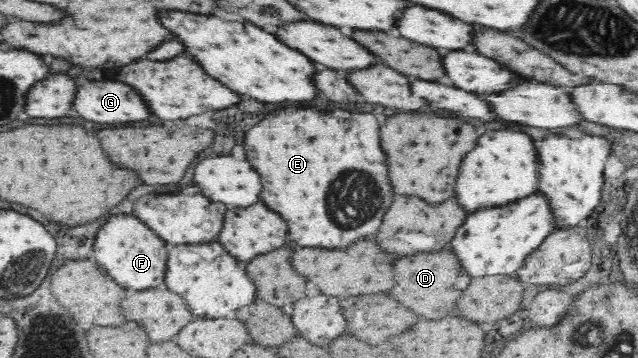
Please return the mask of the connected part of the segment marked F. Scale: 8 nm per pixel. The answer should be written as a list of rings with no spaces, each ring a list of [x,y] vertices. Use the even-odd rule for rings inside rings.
[[[115,215],[97,231],[93,241],[93,255],[95,261],[121,287],[143,291],[163,283],[165,265],[167,265],[165,243],[151,229],[147,229],[147,225],[143,225],[139,219],[133,219],[129,215]]]

